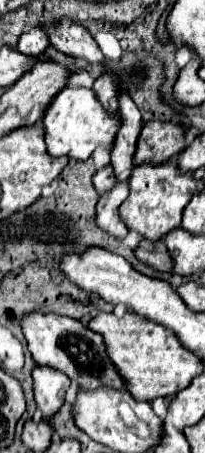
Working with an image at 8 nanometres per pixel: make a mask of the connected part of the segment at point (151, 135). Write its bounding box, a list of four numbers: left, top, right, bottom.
[136,119,184,165]

